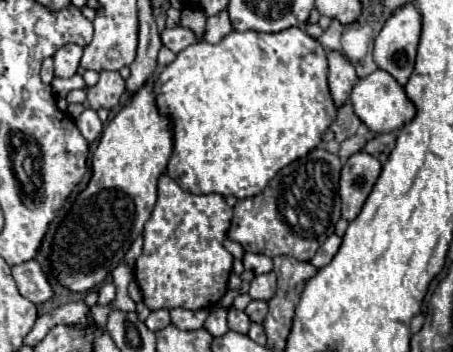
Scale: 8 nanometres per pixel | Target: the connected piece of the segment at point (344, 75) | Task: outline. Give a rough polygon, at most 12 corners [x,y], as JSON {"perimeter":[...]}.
{"perimeter":[[329,52],[327,82],[335,106],[349,102],[357,82],[343,54]]}

